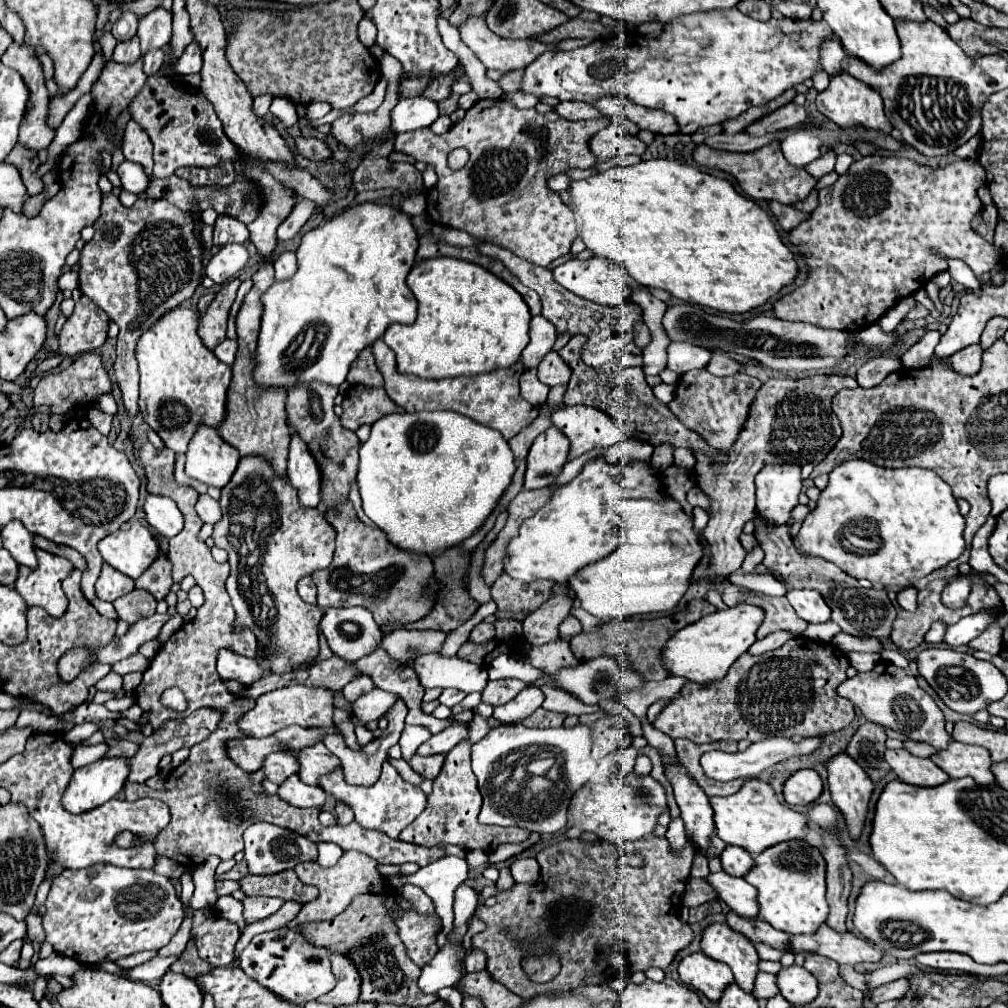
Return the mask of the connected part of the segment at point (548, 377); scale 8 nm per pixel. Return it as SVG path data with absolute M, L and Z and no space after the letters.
M548 352L546 358L538 366L538 380L546 386L568 384L570 374L572 370L566 366L566 362L556 352Z

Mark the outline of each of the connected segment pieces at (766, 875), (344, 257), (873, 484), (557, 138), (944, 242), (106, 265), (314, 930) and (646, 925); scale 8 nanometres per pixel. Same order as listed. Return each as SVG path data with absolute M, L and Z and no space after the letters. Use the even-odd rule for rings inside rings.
M802 840L776 844L754 856L756 868L750 870L746 882L758 890L760 918L772 928L788 934L814 934L828 918L826 902L826 866L818 848L810 848Z
M364 202L364 204L358 204L358 206L352 206L352 208L346 208L344 212L336 214L334 218L326 220L324 224L308 230L302 240L300 240L300 246L296 250L296 260L298 260L298 272L288 278L288 280L278 280L274 282L264 294L262 294L262 304L264 304L264 312L262 312L262 328L260 328L260 338L258 338L258 350L256 350L256 360L258 360L258 366L254 368L254 380L260 384L260 386L284 386L284 388L294 388L296 384L300 382L314 382L314 380L320 380L320 382L328 382L328 384L334 384L334 386L340 386L344 380L346 380L346 374L348 374L348 368L350 364L358 358L358 354L370 346L372 342L376 342L378 338L384 336L384 330L394 324L394 322L400 322L400 324L412 324L418 316L418 302L412 294L412 290L408 288L406 284L406 276L408 272L412 270L414 266L414 258L416 258L416 250L418 250L418 234L416 234L416 228L412 226L412 218L408 214L404 214L400 208L394 208L390 204L378 204L378 202Z
M848 460L836 466L830 474L830 482L814 510L802 522L800 532L794 538L798 552L824 558L836 564L840 570L854 578L866 578L872 584L884 586L912 586L930 572L956 560L966 544L962 538L964 516L958 512L956 498L950 486L926 468L882 468L866 460Z
M478 100L470 110L466 110L464 120L454 124L446 134L436 136L430 128L420 128L414 132L402 132L394 140L394 150L414 156L426 164L432 164L438 174L438 184L428 190L428 214L436 224L464 230L470 236L486 238L492 244L498 244L516 256L536 264L536 266L550 266L556 258L570 252L572 240L576 234L574 212L566 208L556 192L552 192L546 182L548 178L562 174L570 168L592 168L596 158L588 148L590 138L606 128L610 120L582 120L570 122L560 118L558 114L538 114L534 108L520 110L506 100ZM454 148L466 148L470 152L470 160L464 168L452 170L448 168L448 154Z
M868 156L854 162L834 186L820 190L820 204L810 220L790 232L792 244L800 248L810 266L810 276L804 286L774 304L774 314L788 322L808 322L826 330L856 332L880 320L900 298L912 296L936 274L948 270L948 258L964 260L976 276L990 272L1000 260L1000 254L994 244L986 242L972 228L972 218L982 210L976 192L984 184L984 178L986 174L978 160L958 160L936 170L896 156Z
M112 192L104 194L94 230L94 238L82 248L80 290L120 328L114 372L124 406L128 414L134 416L138 412L136 342L142 336L142 330L150 330L164 312L180 306L194 294L202 272L202 250L194 236L192 218L166 200L138 198L132 208L124 208L118 196Z
M360 894L356 896L350 906L332 918L330 922L316 922L302 926L302 934L308 938L308 942L328 948L328 950L340 950L346 952L358 966L362 976L362 1002L376 1002L376 1004L410 1004L410 1006L428 1006L438 1000L436 994L424 994L418 988L420 968L410 962L410 956L406 954L406 948L402 946L402 940L394 932L394 922L386 912L382 896L376 894Z
M648 834L634 844L637 851L642 851L642 858L648 862L644 868L616 866L620 850L610 842L564 840L560 844L548 846L536 856L540 864L540 880L536 884L514 884L514 888L506 892L498 892L496 886L484 888L480 894L476 916L482 922L486 922L486 930L472 938L472 946L488 954L490 976L496 982L502 982L512 994L518 994L520 998L532 998L538 994L570 992L584 984L602 984L608 982L610 976L616 978L618 974L620 976L626 974L626 978L630 978L634 970L646 970L650 966L666 970L674 960L674 956L686 946L690 946L690 942L694 940L694 932L688 924L682 924L682 920L678 918L680 900L660 900L660 838ZM488 896L496 896L498 900L492 908L482 906ZM518 936L522 936L528 944L532 942L530 948L536 954L544 954L546 950L560 954L562 970L554 980L546 984L536 984L528 980L528 976L520 966L524 954L518 946ZM600 946L604 946L608 952L600 954L598 952Z

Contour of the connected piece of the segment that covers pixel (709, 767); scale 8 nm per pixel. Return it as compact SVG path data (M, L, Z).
M824 734L802 738L800 742L792 742L790 738L766 738L762 742L754 742L746 752L738 752L738 754L728 754L722 750L706 752L702 756L702 768L704 768L704 774L708 778L718 780L718 782L728 782L728 780L734 780L740 776L760 776L760 772L772 768L778 762L784 762L784 760L794 758L794 756L808 756L808 754L816 752L822 742L824 742Z

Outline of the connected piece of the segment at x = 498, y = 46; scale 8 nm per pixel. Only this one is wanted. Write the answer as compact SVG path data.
M470 14L460 26L460 38L462 42L480 58L480 62L486 66L486 68L492 68L492 70L504 70L504 72L510 72L510 70L522 70L526 68L530 62L534 62L540 54L544 52L566 52L566 50L574 50L574 48L580 48L584 44L588 44L590 40L562 40L558 44L544 44L536 38L530 38L530 40L506 40L506 38L500 38L496 36L494 32L488 30L486 26L486 20L484 16L474 16Z

